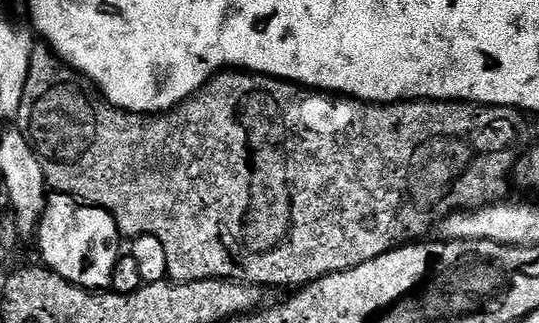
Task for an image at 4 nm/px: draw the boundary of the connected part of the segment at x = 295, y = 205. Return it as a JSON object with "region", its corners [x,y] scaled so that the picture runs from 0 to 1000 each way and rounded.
{"region":[[[74,139],[69,158],[65,149],[58,161],[45,285],[37,291],[33,393],[71,486],[82,563],[98,594],[132,604],[135,616],[167,641],[202,653],[224,731],[293,734],[293,746],[301,746],[301,771],[308,771],[310,861],[328,876],[358,876],[369,864],[434,864],[447,876],[473,876],[492,895],[555,895],[586,873],[599,851],[646,839],[716,783],[729,759],[755,743],[759,731],[777,731],[772,724],[790,712],[800,690],[801,700],[814,693],[826,666],[926,619],[933,607],[928,601],[935,591],[935,551],[946,542],[954,517],[950,452],[957,443],[957,406],[950,396],[950,368],[942,359],[948,353],[941,331],[900,331],[889,319],[844,313],[672,319],[666,307],[588,288],[547,257],[529,257],[525,245],[503,245],[499,232],[471,232],[443,214],[425,214],[393,235],[380,269],[315,344],[293,356],[249,356],[241,344],[221,344],[169,279],[154,282],[147,257],[152,257],[150,235],[124,204],[117,183],[108,180],[102,158]]]}

